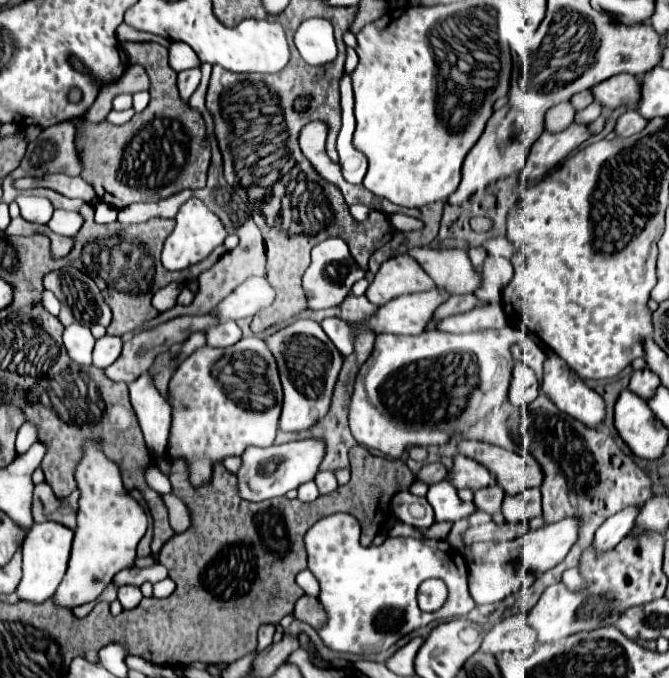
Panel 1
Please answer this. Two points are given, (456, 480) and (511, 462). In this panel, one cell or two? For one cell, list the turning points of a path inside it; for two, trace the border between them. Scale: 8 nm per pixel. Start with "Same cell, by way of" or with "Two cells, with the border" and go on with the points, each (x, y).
Two cells, with the border (460, 453), (484, 465), (488, 471), (492, 472), (497, 484)

